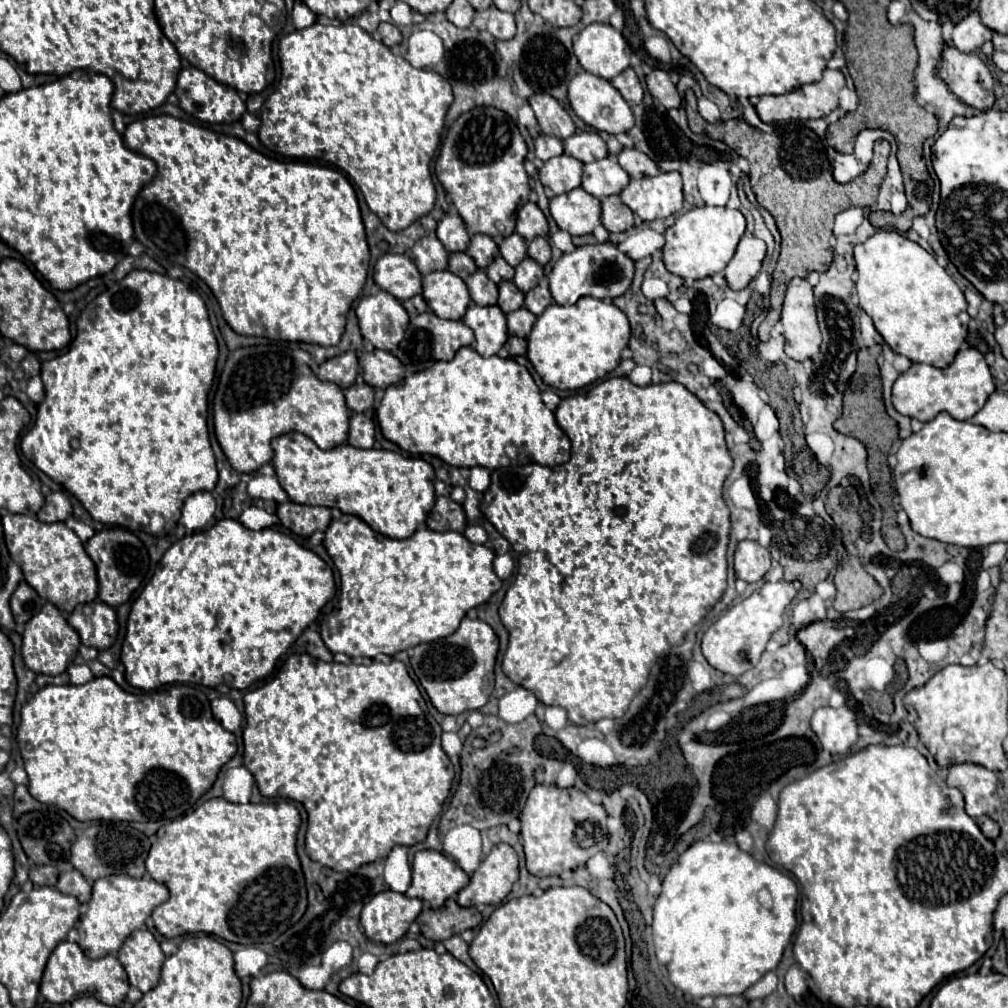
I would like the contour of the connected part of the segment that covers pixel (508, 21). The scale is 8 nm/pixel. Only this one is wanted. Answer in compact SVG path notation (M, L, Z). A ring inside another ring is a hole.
M491 5L485 11L475 11L473 25L481 31L489 31L495 39L511 39L515 35L513 13L499 11L495 5Z

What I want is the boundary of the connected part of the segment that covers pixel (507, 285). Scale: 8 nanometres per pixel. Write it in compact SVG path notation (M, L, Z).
M513 281L499 283L499 303L503 313L511 313L515 309L521 309L525 305L525 293L515 287Z

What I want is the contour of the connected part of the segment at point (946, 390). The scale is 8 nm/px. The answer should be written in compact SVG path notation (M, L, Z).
M969 347L961 349L955 361L945 369L937 369L927 363L913 363L905 373L899 375L893 385L893 405L901 415L919 419L923 423L931 421L941 411L947 411L953 419L965 421L971 419L985 405L987 397L993 391L995 385L985 357L977 349Z

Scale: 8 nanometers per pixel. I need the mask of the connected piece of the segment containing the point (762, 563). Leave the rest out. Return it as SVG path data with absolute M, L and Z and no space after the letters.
M741 541L735 549L735 573L747 583L759 581L771 567L771 555L757 541Z

